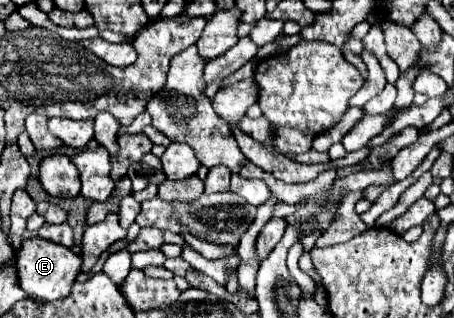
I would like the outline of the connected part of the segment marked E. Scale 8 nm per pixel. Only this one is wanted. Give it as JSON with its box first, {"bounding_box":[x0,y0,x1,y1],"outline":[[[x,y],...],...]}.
{"bounding_box":[17,238,81,302],"outline":[[[27,238],[23,240],[21,250],[17,252],[17,276],[19,286],[27,292],[35,302],[55,302],[63,300],[71,294],[73,282],[81,274],[81,258],[73,254],[69,248],[53,244],[43,238]]]}

